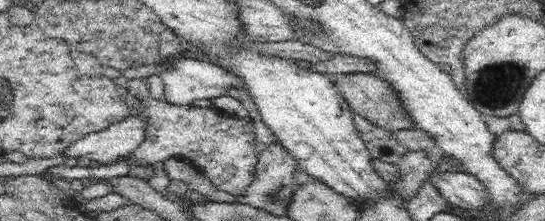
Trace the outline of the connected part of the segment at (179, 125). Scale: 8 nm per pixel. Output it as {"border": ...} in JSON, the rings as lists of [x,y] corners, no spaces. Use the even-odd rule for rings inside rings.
{"border":[[[146,78],[131,79],[128,82],[127,91],[142,101],[142,109],[138,114],[147,119],[145,121],[146,137],[140,146],[128,157],[120,158],[112,165],[97,163],[87,167],[55,166],[46,170],[49,175],[66,180],[88,177],[93,181],[103,181],[108,177],[126,176],[133,167],[133,163],[146,166],[182,157],[192,160],[206,174],[212,185],[220,191],[228,192],[237,198],[248,189],[254,179],[257,155],[260,153],[256,152],[258,139],[254,124],[249,117],[226,117],[218,113],[218,109],[213,106],[193,107],[169,104],[166,100],[156,99],[150,95]]]}

